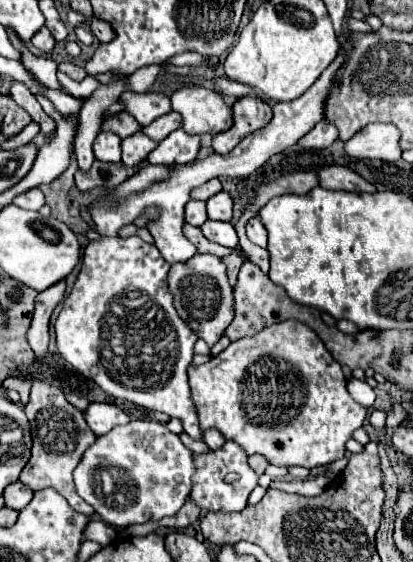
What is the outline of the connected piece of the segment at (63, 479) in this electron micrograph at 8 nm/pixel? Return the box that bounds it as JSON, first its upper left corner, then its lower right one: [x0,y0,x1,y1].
[20,380,96,516]

